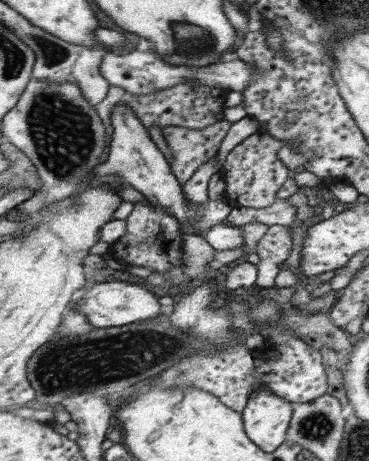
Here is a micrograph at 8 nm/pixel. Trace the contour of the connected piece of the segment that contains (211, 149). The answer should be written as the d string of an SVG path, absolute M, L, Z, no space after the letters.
M224 120L204 129L190 129L168 126L163 130L163 137L172 153L172 169L182 186L211 159L219 154L223 139L233 126Z

